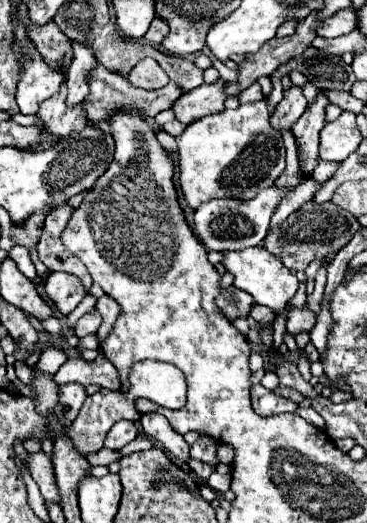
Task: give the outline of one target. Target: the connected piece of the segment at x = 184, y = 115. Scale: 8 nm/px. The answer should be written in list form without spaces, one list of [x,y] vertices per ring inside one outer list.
[[[218,79],[212,85],[204,83],[202,87],[194,89],[194,91],[188,91],[180,99],[176,99],[170,109],[174,111],[178,121],[188,125],[188,123],[192,123],[192,121],[196,121],[204,115],[212,115],[212,113],[222,111],[224,101],[228,99],[224,89],[226,89],[224,79]]]

